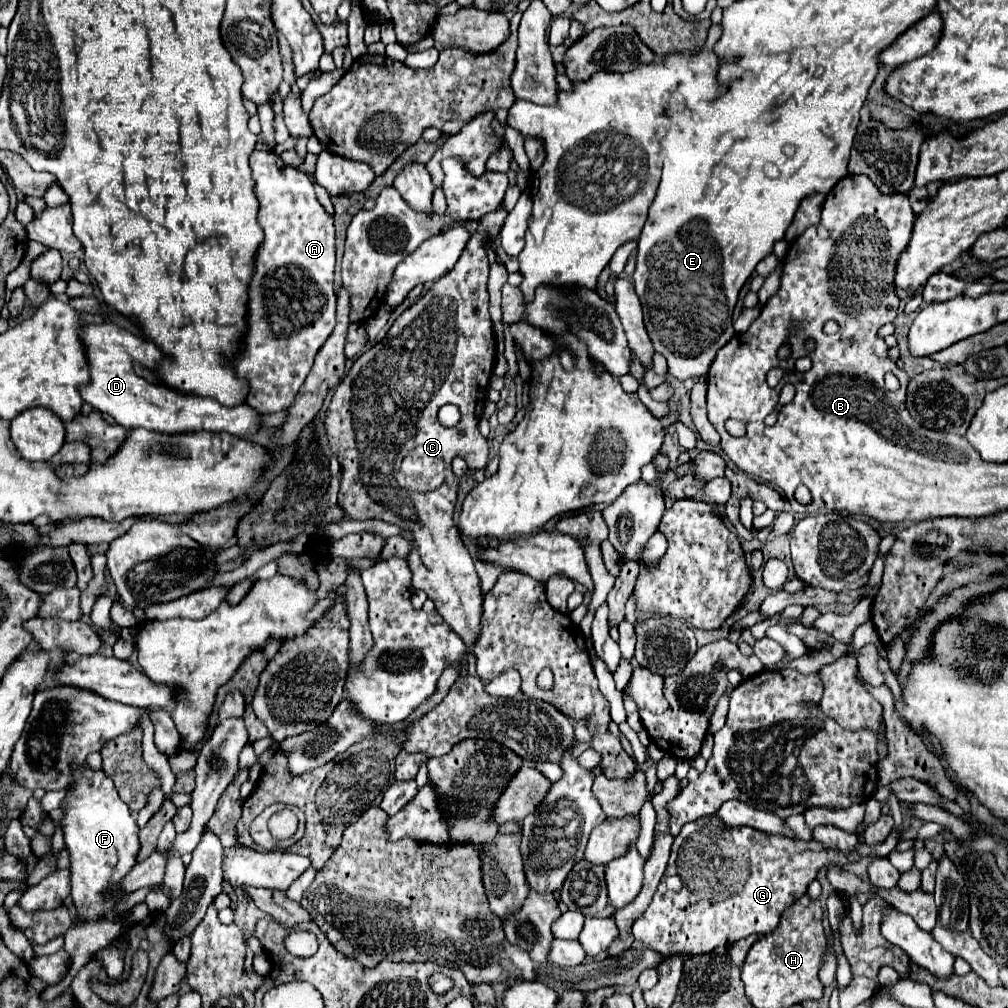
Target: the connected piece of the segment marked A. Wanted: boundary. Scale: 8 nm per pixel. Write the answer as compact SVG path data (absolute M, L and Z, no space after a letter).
M253 150L249 166L255 180L255 196L259 200L257 222L263 228L263 242L257 250L253 274L249 282L247 302L247 330L241 340L241 352L233 356L233 370L237 378L247 378L247 404L261 414L287 410L305 382L315 354L335 328L335 226L333 216L315 198L311 180L301 170L283 164L283 160L269 150Z

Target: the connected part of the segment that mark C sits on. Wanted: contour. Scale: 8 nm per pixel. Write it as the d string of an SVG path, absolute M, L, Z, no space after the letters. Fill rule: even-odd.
M499 206L479 220L477 232L467 242L459 262L451 272L441 276L433 286L411 304L389 328L387 336L373 348L363 352L351 370L343 376L331 398L325 414L325 432L331 452L341 464L339 506L353 520L381 518L411 534L413 548L407 554L407 564L413 572L413 590L423 590L433 602L443 620L463 638L469 652L473 652L481 630L483 592L479 574L473 566L469 550L459 538L453 522L453 508L457 500L457 476L451 470L451 460L461 456L470 471L484 469L489 462L487 438L479 432L479 418L487 402L489 382L495 364L493 320L489 314L489 240L499 236L507 210ZM443 404L455 404L461 410L461 422L453 428L443 428L437 420L437 410Z

